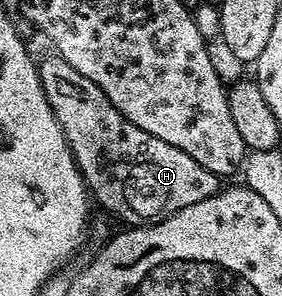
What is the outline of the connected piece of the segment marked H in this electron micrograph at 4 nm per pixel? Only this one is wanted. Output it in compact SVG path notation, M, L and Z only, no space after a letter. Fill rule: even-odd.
M49 55L37 61L40 82L97 207L99 204L107 208L112 215L127 220L127 225L145 226L184 210L184 206L204 202L204 198L218 192L220 177L204 170L184 150L176 150L176 146L168 146L168 142L160 142L160 138L148 134L148 130L140 130L140 126L128 122L108 102L96 82L88 82L62 56Z

